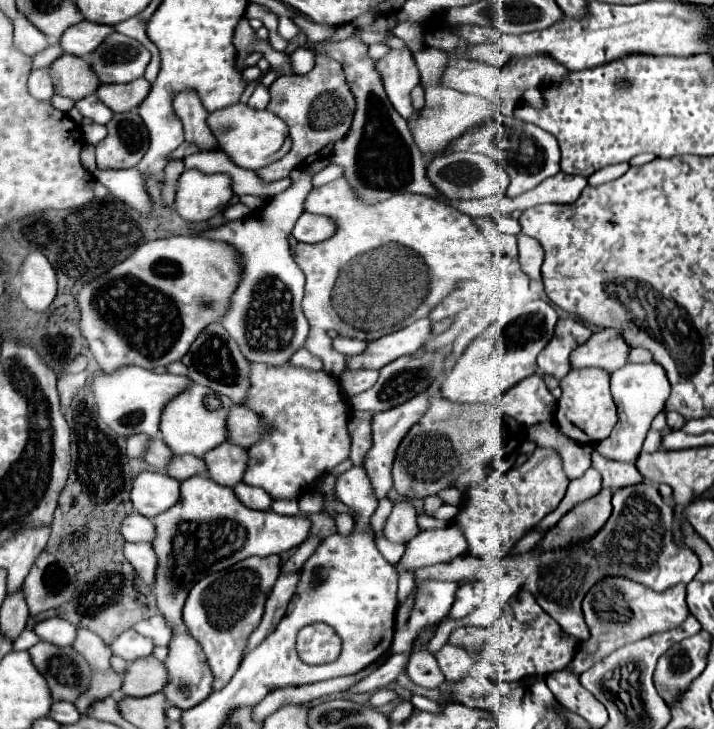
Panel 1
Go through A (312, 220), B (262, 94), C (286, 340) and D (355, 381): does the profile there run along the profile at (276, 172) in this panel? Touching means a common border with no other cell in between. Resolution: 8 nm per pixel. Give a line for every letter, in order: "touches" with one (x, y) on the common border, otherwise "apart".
A: apart
B: touches (269, 97)
C: touches (296, 169)
D: apart

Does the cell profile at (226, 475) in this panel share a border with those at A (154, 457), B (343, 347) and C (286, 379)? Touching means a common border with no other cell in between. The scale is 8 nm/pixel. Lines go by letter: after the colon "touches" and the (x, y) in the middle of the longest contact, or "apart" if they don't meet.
A: apart
B: apart
C: touches (247, 464)

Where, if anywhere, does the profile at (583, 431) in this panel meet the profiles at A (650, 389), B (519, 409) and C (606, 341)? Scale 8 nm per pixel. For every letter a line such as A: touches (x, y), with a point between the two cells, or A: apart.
A: touches (616, 411)
B: touches (555, 409)
C: touches (591, 367)

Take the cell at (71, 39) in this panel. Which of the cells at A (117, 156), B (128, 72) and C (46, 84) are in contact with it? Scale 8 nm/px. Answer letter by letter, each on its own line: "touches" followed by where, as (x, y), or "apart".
A: apart
B: touches (100, 44)
C: apart

